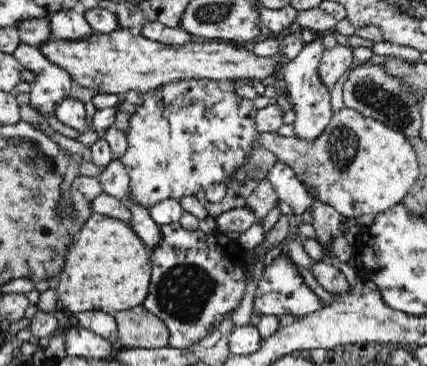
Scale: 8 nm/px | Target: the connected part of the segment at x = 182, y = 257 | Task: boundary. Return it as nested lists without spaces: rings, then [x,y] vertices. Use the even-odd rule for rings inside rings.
[[[179,221],[160,226],[160,242],[150,246],[152,272],[148,294],[143,306],[160,318],[168,327],[168,344],[174,348],[188,348],[202,340],[221,320],[224,320],[240,306],[246,292],[249,253],[238,240],[231,240],[227,232],[204,232],[185,229]]]

